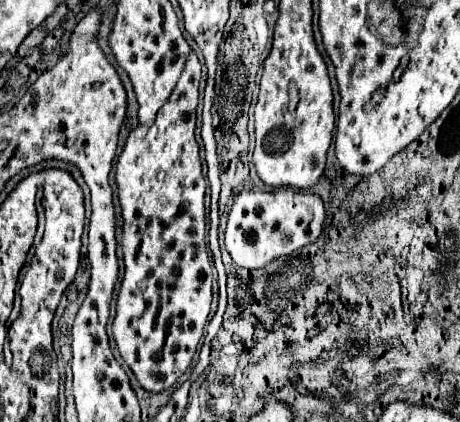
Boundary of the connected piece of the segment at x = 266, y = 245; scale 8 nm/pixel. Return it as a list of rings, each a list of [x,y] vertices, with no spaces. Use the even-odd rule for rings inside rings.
[[[283,189],[271,192],[243,191],[237,195],[229,213],[225,229],[225,247],[237,265],[256,270],[265,267],[281,255],[287,255],[295,249],[301,249],[307,243],[313,243],[321,235],[323,223],[325,205],[319,195],[293,193]],[[267,221],[271,221],[273,225],[267,225]]]

